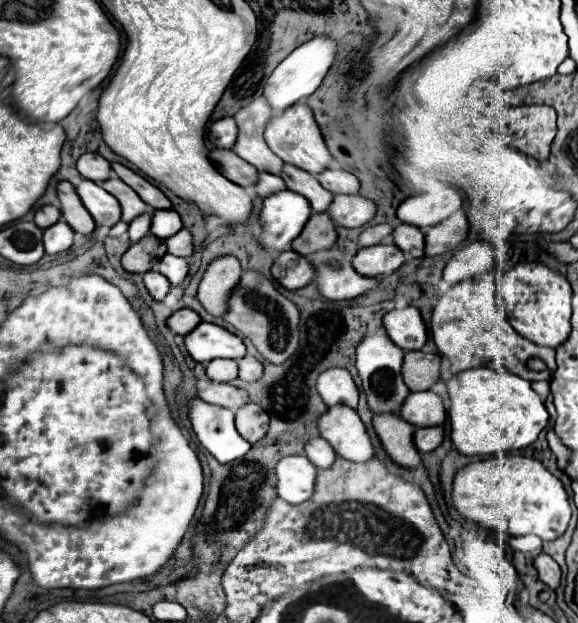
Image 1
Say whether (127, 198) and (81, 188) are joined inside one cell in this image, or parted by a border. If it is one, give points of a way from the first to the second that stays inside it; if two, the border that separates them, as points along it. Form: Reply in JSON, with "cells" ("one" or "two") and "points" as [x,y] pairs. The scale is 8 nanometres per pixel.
{"cells":"two","points":[[98,184],[100,185],[100,187],[102,187],[102,189],[108,191],[110,195],[113,195],[118,200],[119,208],[121,210],[121,219]]}

